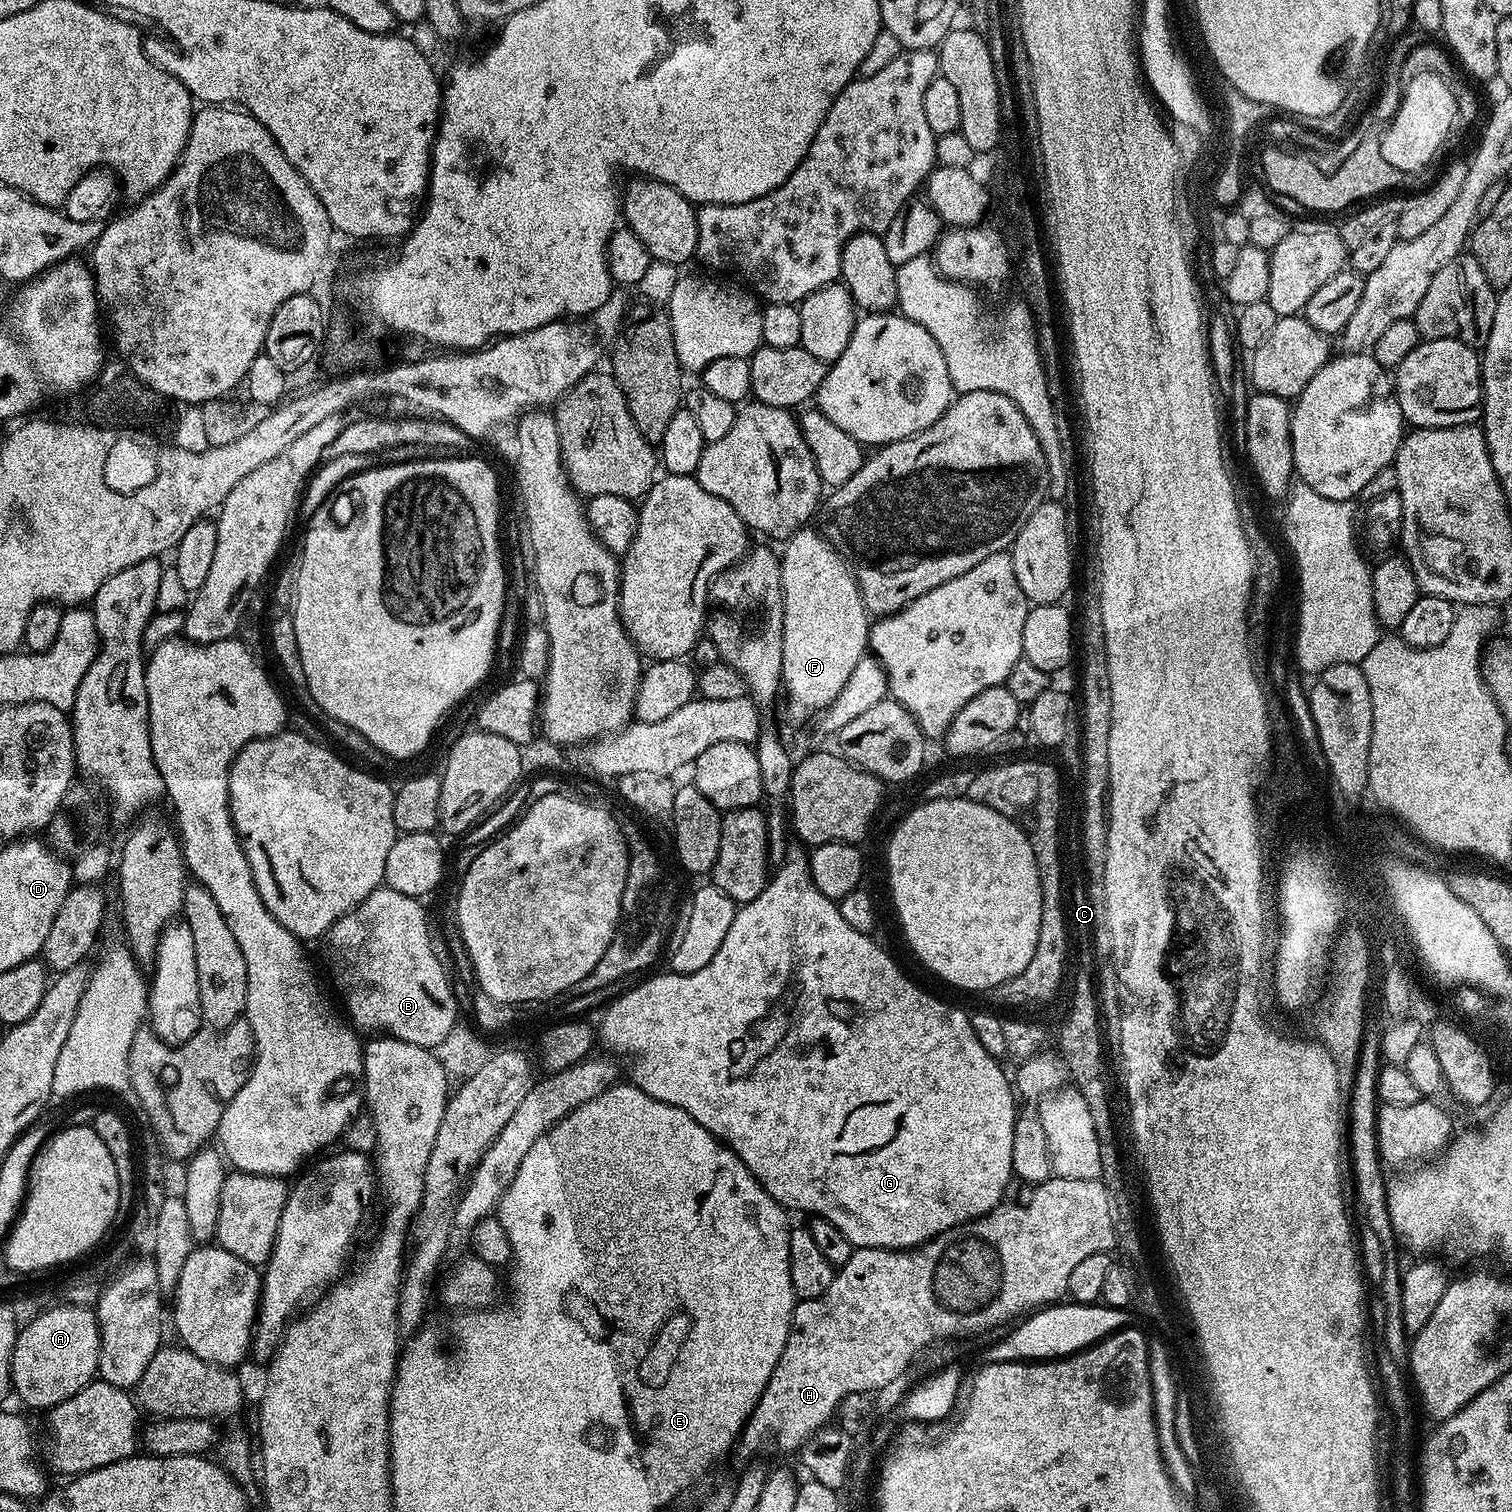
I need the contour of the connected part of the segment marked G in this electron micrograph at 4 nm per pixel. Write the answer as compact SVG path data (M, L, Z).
M789 847L784 865L775 871L776 876L774 874L774 879L765 885L762 894L737 911L726 939L722 946L718 946L718 954L714 954L702 970L694 970L690 974L665 970L661 976L642 981L637 988L622 993L609 1006L604 1016L604 1028L610 1039L636 1052L635 1087L656 1100L686 1110L686 1114L697 1120L711 1136L727 1144L732 1153L756 1175L760 1185L785 1209L797 1208L800 1212L834 1222L834 1226L846 1234L853 1249L912 1250L935 1241L932 1240L935 1236L950 1231L955 1224L964 1224L967 1220L975 1222L987 1216L1003 1201L1000 1199L1008 1188L1008 1179L1011 1181L1014 1176L1012 1155L1018 1096L1009 1073L1007 1076L1000 1069L1001 1061L991 1056L982 1042L978 1042L969 1013L951 1008L948 1004L940 1008L939 998L919 988L871 940L873 937L869 933L849 926L846 918L842 918L839 903L826 898L826 894L814 886L808 873L808 856L803 852L805 849L800 848Z

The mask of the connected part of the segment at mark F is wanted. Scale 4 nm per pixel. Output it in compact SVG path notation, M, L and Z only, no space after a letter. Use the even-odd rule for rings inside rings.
M812 526L799 528L793 536L789 536L783 545L784 556L779 557L780 561L780 585L782 586L782 602L784 603L784 633L782 634L782 670L784 671L782 680L793 692L793 697L809 706L825 706L838 696L838 692L842 690L846 682L853 673L854 668L858 665L860 659L866 656L869 651L868 634L870 631L870 613L864 606L864 598L860 593L860 583L856 580L856 573L849 561L840 557L840 552L823 536L820 532L815 532Z

